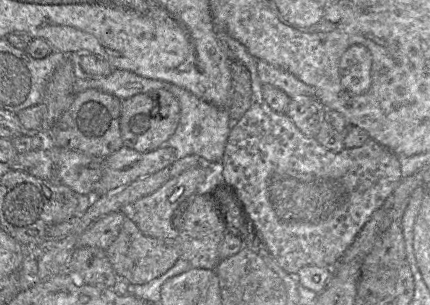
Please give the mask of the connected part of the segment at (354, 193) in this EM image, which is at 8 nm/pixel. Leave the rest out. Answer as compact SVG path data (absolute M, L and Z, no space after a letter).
M216 29L216 35L219 46L223 50L228 60L239 61L248 70L252 95L250 100L250 107L230 130L223 157L219 164L215 166L215 179L222 178L225 182L232 185L236 189L239 198L245 206L246 212L252 220L262 241L262 246L260 246L260 248L271 255L279 264L279 266L287 273L296 275L299 269L308 265L333 268L338 264L340 258L351 245L362 226L366 223L370 216L384 203L386 198L392 193L392 191L400 182L401 171L397 156L389 149L370 138L359 147L345 147L340 152L332 152L319 144L315 138L305 136L285 113L275 112L263 99L261 89L262 83L257 74L258 59L252 56L245 48L245 46L229 36L224 30Z

